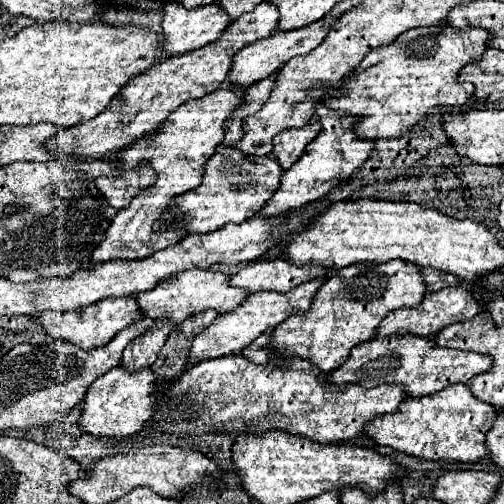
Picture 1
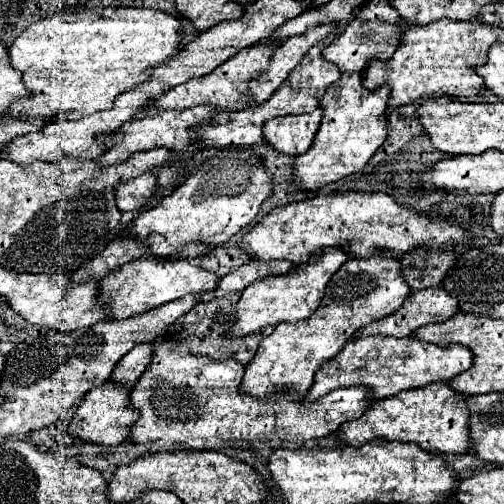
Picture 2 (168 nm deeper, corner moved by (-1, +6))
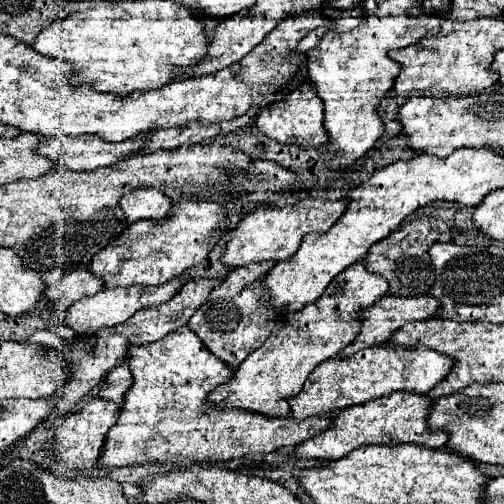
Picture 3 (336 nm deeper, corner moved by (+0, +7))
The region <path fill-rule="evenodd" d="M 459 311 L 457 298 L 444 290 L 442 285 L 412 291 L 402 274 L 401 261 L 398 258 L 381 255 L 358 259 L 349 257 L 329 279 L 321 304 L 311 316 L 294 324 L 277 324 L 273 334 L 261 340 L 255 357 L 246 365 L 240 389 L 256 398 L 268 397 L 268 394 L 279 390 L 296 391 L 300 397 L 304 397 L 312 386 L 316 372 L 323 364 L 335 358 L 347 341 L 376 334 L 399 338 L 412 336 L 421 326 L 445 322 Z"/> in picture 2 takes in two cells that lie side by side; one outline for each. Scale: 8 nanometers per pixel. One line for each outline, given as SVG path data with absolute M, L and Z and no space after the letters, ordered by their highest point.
M381 255L368 258L349 257L329 279L317 310L294 324L280 323L273 334L259 343L253 360L246 365L241 391L256 398L268 397L274 391L296 391L304 397L321 366L339 354L347 341L363 326L390 316L403 306L412 288L402 274L401 261Z
M442 285L412 291L409 298L405 299L403 306L399 310L393 312L390 316L386 316L386 318L381 318L381 320L373 321L368 326L361 327L354 334L354 339L374 336L376 334L396 336L399 338L412 336L421 326L445 322L449 318L453 318L459 311L460 307L457 298L449 294L449 291L444 290Z

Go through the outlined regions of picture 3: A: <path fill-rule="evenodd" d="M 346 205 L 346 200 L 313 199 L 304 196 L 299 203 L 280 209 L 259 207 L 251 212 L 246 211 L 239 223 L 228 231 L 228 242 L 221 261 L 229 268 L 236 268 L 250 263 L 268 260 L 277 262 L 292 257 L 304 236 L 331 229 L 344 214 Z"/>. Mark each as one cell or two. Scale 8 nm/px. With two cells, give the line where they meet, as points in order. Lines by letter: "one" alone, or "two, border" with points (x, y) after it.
A: one

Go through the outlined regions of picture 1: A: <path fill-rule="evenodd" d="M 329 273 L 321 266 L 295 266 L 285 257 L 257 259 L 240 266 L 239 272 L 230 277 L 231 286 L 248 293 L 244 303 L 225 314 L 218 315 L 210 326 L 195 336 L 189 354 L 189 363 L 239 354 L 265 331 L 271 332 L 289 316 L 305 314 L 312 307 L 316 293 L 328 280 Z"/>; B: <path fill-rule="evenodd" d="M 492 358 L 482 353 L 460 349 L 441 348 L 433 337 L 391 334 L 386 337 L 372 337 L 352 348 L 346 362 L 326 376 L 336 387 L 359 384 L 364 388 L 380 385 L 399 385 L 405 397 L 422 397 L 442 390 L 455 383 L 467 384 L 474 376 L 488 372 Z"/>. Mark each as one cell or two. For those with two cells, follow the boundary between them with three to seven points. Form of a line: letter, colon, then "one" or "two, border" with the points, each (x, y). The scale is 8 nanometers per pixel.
A: two, border (328, 274), (320, 277), (313, 276), (287, 291), (258, 290), (248, 293)
B: one

